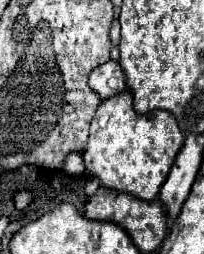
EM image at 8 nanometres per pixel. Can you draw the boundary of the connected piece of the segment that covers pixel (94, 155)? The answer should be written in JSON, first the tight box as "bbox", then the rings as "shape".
{"bbox":[84,92,184,200],"shape":[[[120,92],[104,100],[90,124],[88,146],[84,150],[86,172],[100,178],[100,184],[118,192],[130,192],[142,200],[156,200],[160,188],[170,172],[170,166],[184,142],[174,114],[166,110],[148,112],[148,116],[134,110],[132,94]]]}

